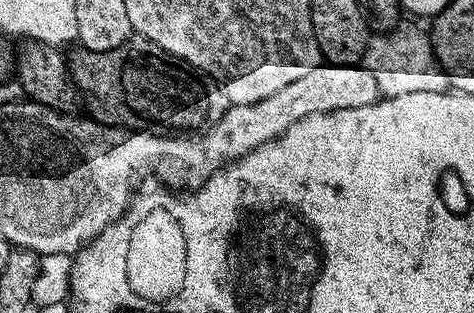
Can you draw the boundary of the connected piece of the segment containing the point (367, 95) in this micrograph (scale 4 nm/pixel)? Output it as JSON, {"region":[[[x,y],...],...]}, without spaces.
{"region":[[[323,63],[312,68],[295,82],[288,83],[283,90],[276,91],[275,94],[258,103],[227,106],[227,110],[214,123],[212,121],[201,131],[174,134],[158,133],[158,161],[160,164],[157,171],[165,172],[167,184],[185,185],[186,188],[190,189],[188,191],[196,191],[212,174],[225,168],[232,161],[243,157],[244,154],[251,153],[255,147],[262,145],[263,142],[273,141],[275,138],[281,137],[282,133],[300,118],[307,118],[308,115],[312,114],[331,113],[333,110],[366,107],[374,105],[380,98],[381,93],[376,77],[372,71],[368,71],[366,66]]]}

